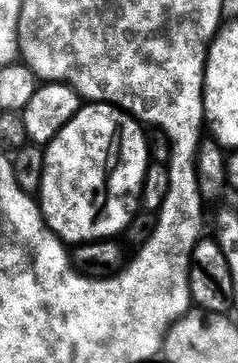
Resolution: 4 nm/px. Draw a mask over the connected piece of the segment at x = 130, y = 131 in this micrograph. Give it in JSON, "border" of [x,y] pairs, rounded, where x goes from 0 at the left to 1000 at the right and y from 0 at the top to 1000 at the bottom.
{"border":[[[387,281],[349,289],[189,405],[176,507],[151,545],[176,570],[176,603],[197,628],[265,669],[462,661],[546,623],[529,590],[513,590],[496,567],[479,567],[479,579],[429,579],[429,567],[445,567],[445,468],[462,468],[445,446],[479,446],[479,424],[513,424],[513,435],[639,435],[639,408],[613,394],[609,364],[601,339],[550,314],[525,314],[450,281]]]}

